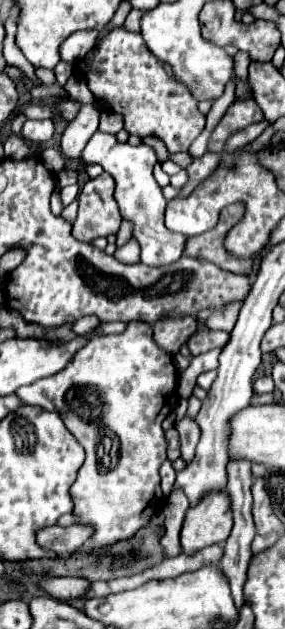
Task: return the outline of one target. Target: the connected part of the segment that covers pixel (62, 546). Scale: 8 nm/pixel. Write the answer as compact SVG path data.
M51 525L51 527L45 527L37 533L37 543L45 551L53 551L59 557L67 557L67 555L75 553L89 537L91 537L91 527Z

